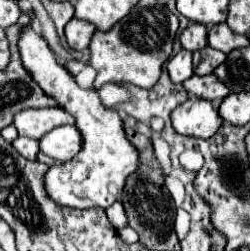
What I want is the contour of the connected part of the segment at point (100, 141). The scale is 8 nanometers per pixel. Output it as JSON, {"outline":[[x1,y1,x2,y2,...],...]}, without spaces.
{"outline":[[31,21,21,29,21,35,19,35,18,42,19,53,23,63,23,67,29,71,29,75,33,77,33,81,45,91,47,97,55,99,57,105,61,109,65,109,69,115,75,117,75,127,79,129,81,137,83,137,83,145,81,145,81,151,67,163,57,163,55,167,51,167,47,173,45,173,45,191,49,195,49,199,53,199,57,205,61,207,75,207,75,209,89,209,89,207,101,207,101,209,107,209,111,203,115,203,119,197,121,197,121,191,123,191,123,183,127,179,127,175,131,171,135,171,137,167,137,149,127,141,125,137,125,131,123,131,123,123,121,123,121,117,115,109,107,109,103,107,99,95,95,89,83,89,77,85,75,77,63,67,57,63,55,59,55,53,49,49,47,41,33,29]]}

